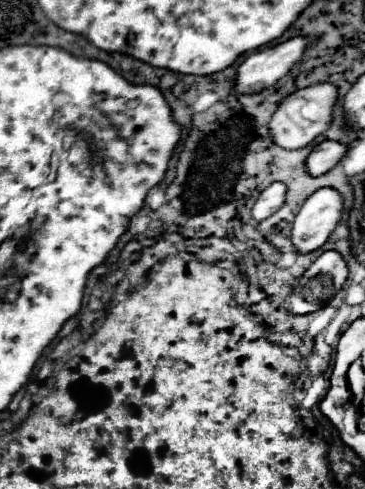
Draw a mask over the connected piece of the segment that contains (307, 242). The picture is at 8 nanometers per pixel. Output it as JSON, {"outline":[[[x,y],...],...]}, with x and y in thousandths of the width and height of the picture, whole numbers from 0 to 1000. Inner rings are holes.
{"outline":[[[888,382],[855,395],[822,423],[800,460],[800,501],[816,517],[877,509],[937,444],[937,403],[921,387]]]}

